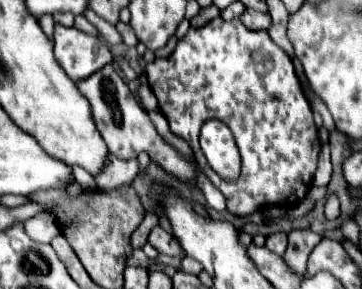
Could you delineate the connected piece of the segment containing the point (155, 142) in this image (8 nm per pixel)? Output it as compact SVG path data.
M108 63L106 67L102 67L94 75L90 75L90 79L82 79L82 83L76 83L76 85L78 85L78 91L82 91L82 95L90 101L92 111L94 111L94 119L98 123L98 129L102 131L102 137L106 139L112 155L116 155L120 159L132 159L138 153L146 151L168 173L176 175L182 181L192 181L194 183L194 167L156 133L148 113L138 105L132 91L124 83L124 79L116 73L112 63Z

